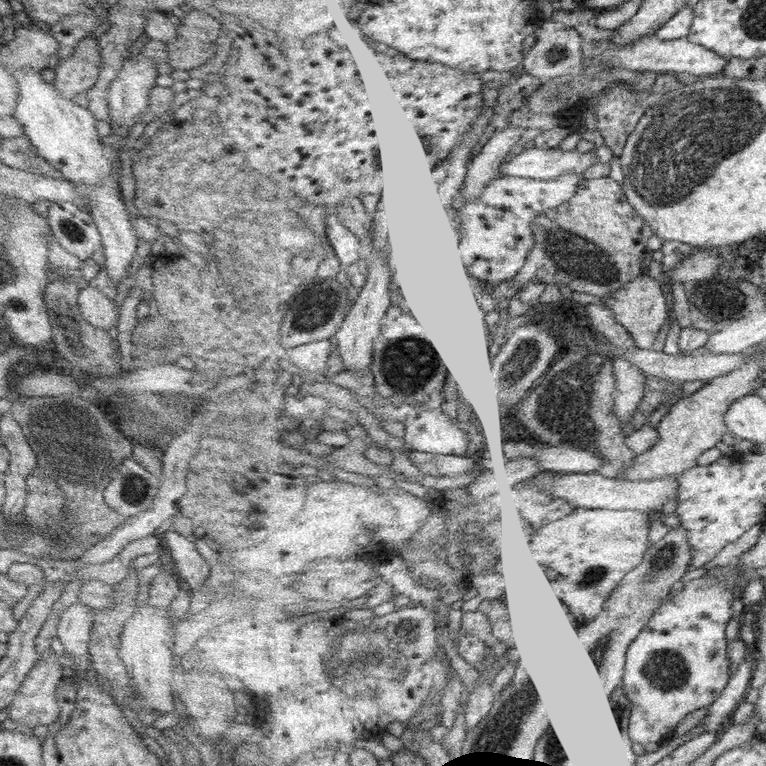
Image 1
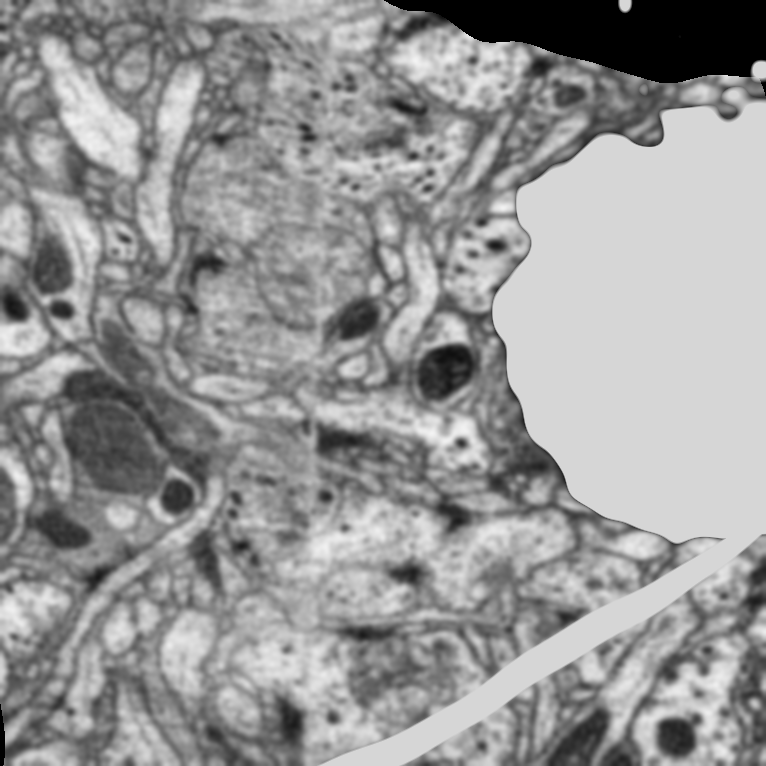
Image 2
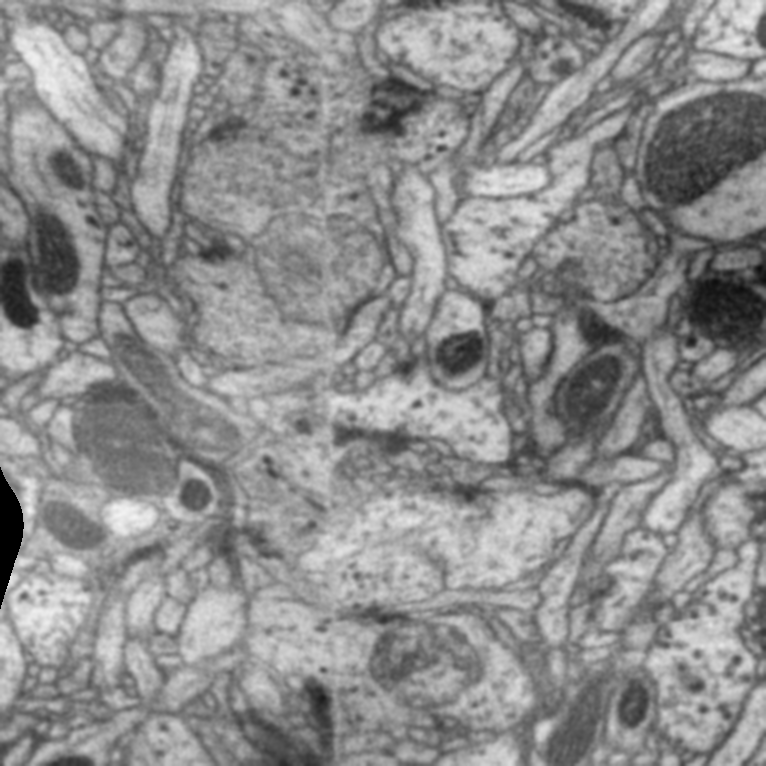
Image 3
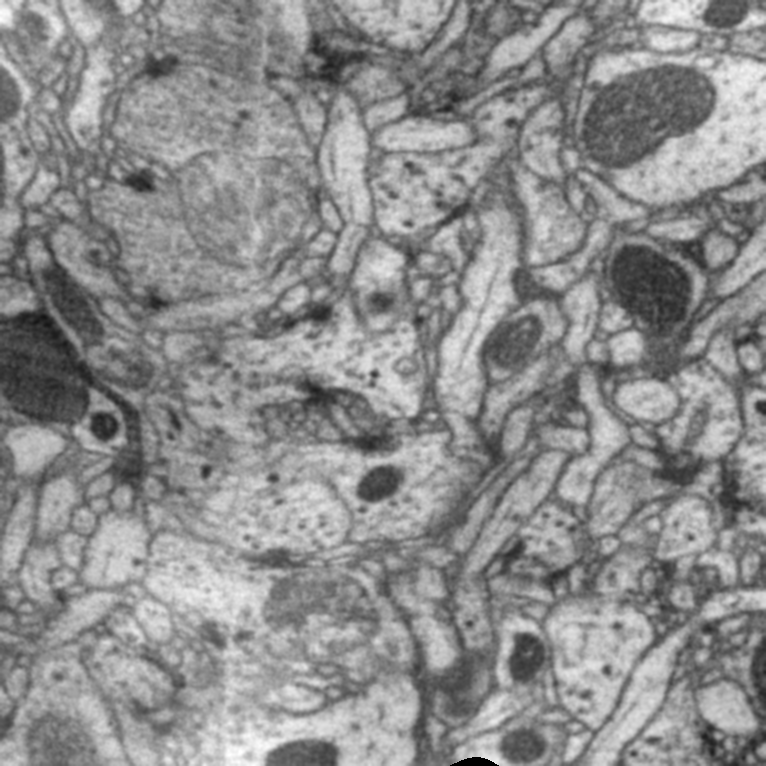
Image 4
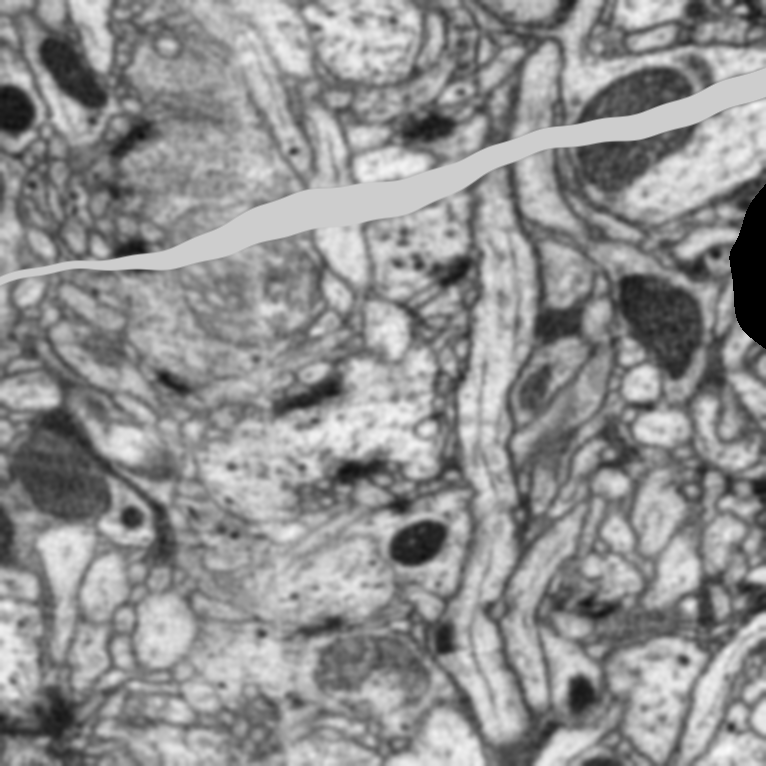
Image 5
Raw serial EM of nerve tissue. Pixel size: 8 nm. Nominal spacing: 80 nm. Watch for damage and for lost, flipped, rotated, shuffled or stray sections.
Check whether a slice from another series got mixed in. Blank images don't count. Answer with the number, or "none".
none

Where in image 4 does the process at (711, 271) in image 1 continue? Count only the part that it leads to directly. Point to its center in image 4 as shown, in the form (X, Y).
(680, 230)

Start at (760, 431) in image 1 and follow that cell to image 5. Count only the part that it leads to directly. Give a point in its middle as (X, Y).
(674, 428)

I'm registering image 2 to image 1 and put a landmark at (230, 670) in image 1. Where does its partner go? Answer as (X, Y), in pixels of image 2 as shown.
(264, 685)

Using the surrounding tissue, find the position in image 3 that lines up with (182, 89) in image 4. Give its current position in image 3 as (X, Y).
(245, 153)

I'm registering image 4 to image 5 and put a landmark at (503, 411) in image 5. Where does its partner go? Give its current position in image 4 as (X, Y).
(482, 359)

